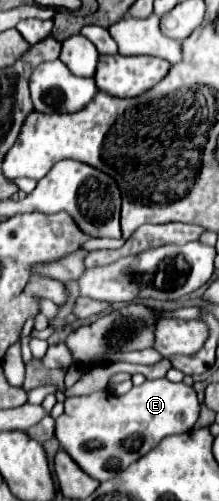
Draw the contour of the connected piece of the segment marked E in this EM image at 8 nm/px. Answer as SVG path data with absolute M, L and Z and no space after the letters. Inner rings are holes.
M166 378L144 382L142 386L134 386L128 394L116 396L116 394L102 394L94 392L90 396L78 396L78 398L66 398L64 402L64 414L56 418L56 438L60 440L62 448L74 458L74 462L94 480L104 482L116 476L118 472L126 470L132 462L148 454L164 436L170 434L184 434L190 432L198 420L200 402L196 398L196 392L192 386L174 384Z

